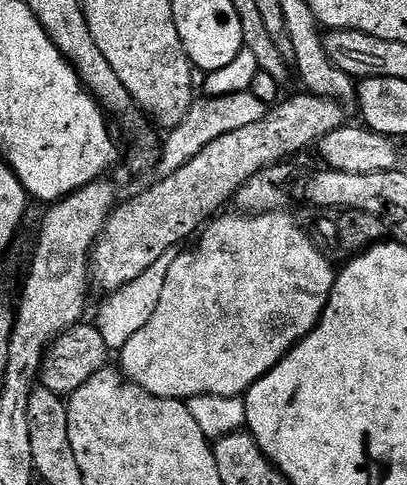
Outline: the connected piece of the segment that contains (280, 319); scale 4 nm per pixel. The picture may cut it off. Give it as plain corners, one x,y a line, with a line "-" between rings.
273,210
271,214
226,213
215,217
201,231
200,237
197,239
198,247
195,250
183,249
176,256
176,260
172,260
172,268
168,268
168,276
164,279
164,293
160,295
160,304
156,304
156,312
152,312
152,320
148,320
148,324
144,324
144,328
140,328
140,332
133,334
120,351
120,358
122,358
120,370
126,381
134,383
144,392
157,398
189,400
205,394
215,394
225,398
245,395
250,387
255,386
272,368
276,368
276,364
280,364
282,357
297,342
304,340
316,328
330,299
336,277
335,267
332,265
331,259
318,251
318,246
314,243
313,238
303,229
295,215
293,218
292,215
286,214
287,212
282,210

